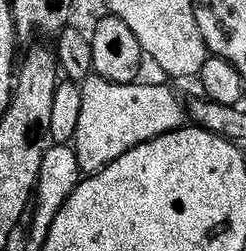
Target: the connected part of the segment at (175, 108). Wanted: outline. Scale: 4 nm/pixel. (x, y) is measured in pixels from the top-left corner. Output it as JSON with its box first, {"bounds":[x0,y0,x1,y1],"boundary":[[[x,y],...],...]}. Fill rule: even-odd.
{"bounds":[72,75,184,174],"boundary":[[[97,75],[81,82],[80,121],[72,146],[83,174],[99,173],[103,167],[120,159],[120,155],[132,151],[132,147],[183,128],[184,105],[182,109],[177,95],[166,85],[142,84],[121,85]]]}

